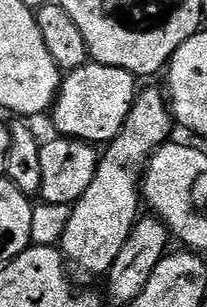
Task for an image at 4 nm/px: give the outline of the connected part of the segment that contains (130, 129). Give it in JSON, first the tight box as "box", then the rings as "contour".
{"box":[59,87,175,276],"contour":[[[153,87],[146,91],[144,88],[133,102],[123,129],[104,148],[97,164],[95,181],[91,181],[91,185],[87,185],[87,193],[72,204],[73,212],[59,244],[72,270],[74,267],[81,275],[108,276],[111,265],[115,265],[115,257],[119,257],[139,218],[137,206],[143,203],[139,190],[143,183],[143,168],[157,150],[170,142],[172,135],[169,134],[173,127],[175,120],[168,98]]]}

